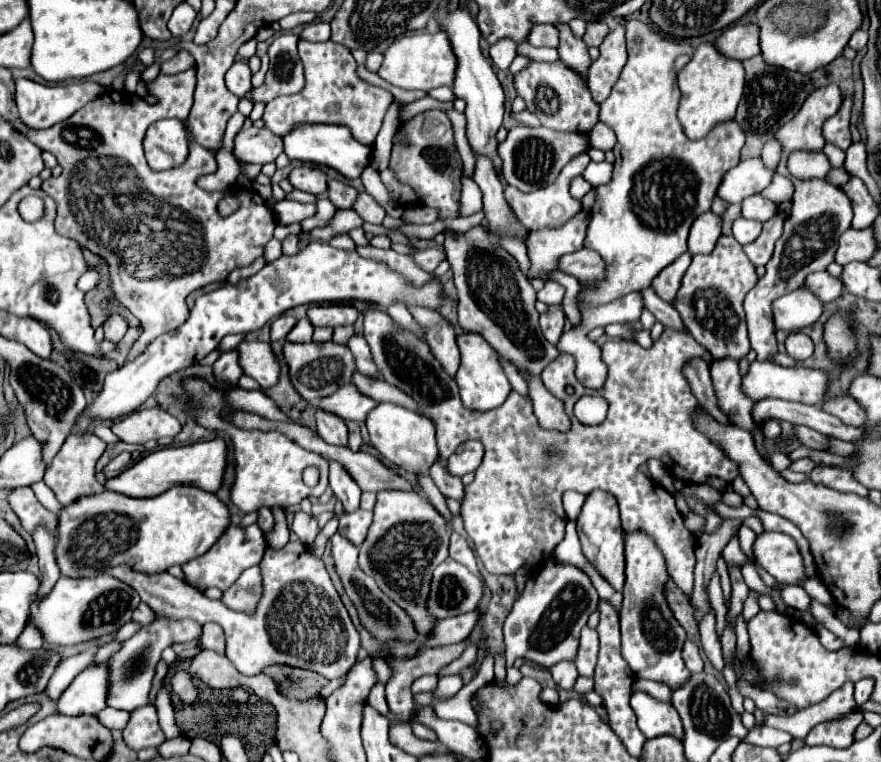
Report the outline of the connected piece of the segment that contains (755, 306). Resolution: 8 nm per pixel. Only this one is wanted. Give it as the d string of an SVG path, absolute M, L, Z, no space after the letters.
M793 180L795 194L791 200L791 214L785 220L783 234L775 244L775 252L769 260L767 274L757 282L757 286L745 298L745 312L747 312L747 330L751 348L757 352L757 360L769 360L771 354L777 352L775 342L775 328L773 328L773 314L771 304L775 298L797 290L809 272L825 270L833 262L833 252L837 250L839 236L851 228L853 208L849 198L843 194L841 188L827 184L825 180Z

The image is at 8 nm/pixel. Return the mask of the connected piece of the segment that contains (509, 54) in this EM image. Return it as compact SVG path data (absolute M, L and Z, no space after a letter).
M501 38L497 44L493 44L491 46L491 50L489 50L489 54L491 54L491 60L493 60L493 64L499 68L499 70L507 70L509 68L509 64L513 62L513 58L517 56L515 54L515 42L511 40L511 38Z

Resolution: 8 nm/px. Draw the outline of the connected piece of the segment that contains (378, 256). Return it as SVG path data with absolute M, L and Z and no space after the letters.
M367 244L367 246L357 246L355 250L359 252L359 256L371 256L371 258L375 258L375 260L385 260L385 264L389 264L389 268L393 268L395 272L401 272L401 274L403 274L407 280L411 280L411 282L423 284L425 280L431 278L429 272L421 270L421 268L415 264L415 260L413 260L411 254L397 254L397 252L391 250L391 248L383 250L383 248L375 248L375 246L371 246L371 244Z

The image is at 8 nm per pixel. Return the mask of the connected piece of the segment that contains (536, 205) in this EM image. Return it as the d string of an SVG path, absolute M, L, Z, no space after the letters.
M587 152L576 156L565 165L561 176L557 178L555 184L551 184L549 188L541 188L537 192L525 194L525 192L517 192L517 188L513 188L513 186L507 186L505 188L505 198L507 198L509 206L511 206L511 210L515 212L515 216L521 220L521 224L527 230L539 230L539 228L545 228L545 226L565 224L565 220L575 216L582 209L582 205L580 201L571 196L569 192L570 183L574 177L583 173L590 162L591 159Z

